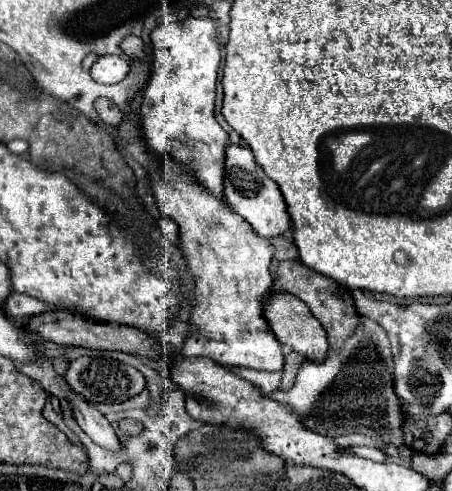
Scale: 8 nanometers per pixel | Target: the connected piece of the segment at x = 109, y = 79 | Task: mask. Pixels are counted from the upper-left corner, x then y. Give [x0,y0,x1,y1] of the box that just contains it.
[90,55,130,83]

